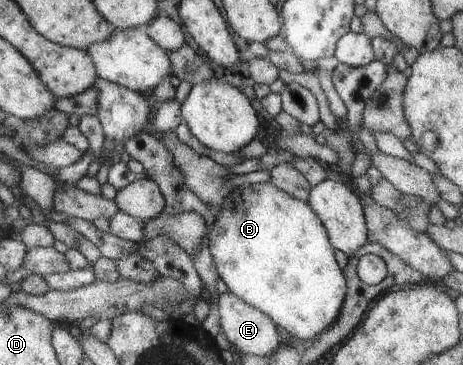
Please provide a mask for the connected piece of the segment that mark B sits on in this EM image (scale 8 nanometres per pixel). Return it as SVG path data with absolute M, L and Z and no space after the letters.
M272 182L243 185L230 190L230 194L224 198L224 204L222 204L220 212L216 212L213 222L210 224L208 252L210 252L212 257L212 264L216 268L216 274L223 280L227 290L234 293L234 296L238 296L240 300L244 300L246 304L250 304L250 306L258 308L260 312L264 312L275 326L286 330L291 338L296 338L296 340L312 340L316 334L320 335L322 330L326 330L330 324L334 324L334 320L338 318L338 310L340 310L340 306L344 302L346 283L342 269L336 264L334 249L328 240L326 230L324 230L322 222L318 220L318 217L312 212L307 202L302 202L302 200L286 194L284 190L276 188Z

